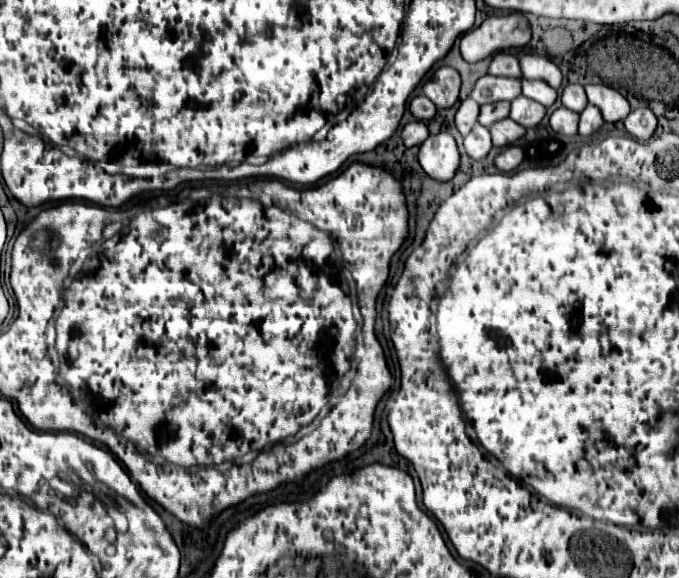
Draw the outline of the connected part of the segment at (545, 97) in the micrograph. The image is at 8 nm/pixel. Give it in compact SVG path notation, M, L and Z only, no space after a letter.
M523 79L521 83L523 83L523 95L525 97L529 97L529 99L533 99L533 101L545 105L545 107L555 103L557 91L553 87L549 87L547 83L543 83L543 81L529 81L529 79Z

